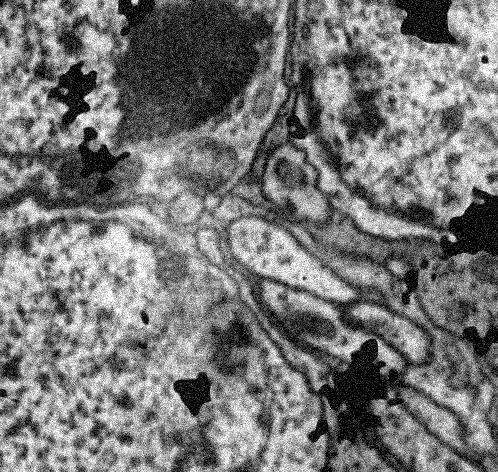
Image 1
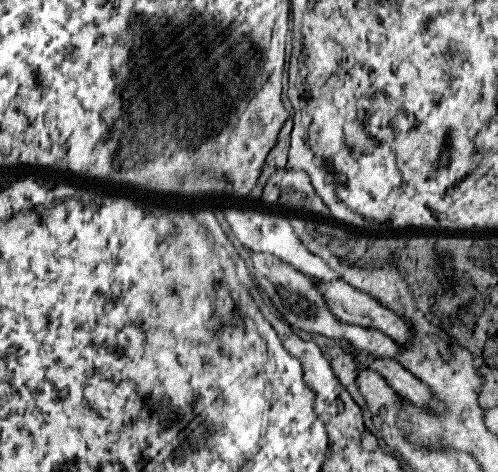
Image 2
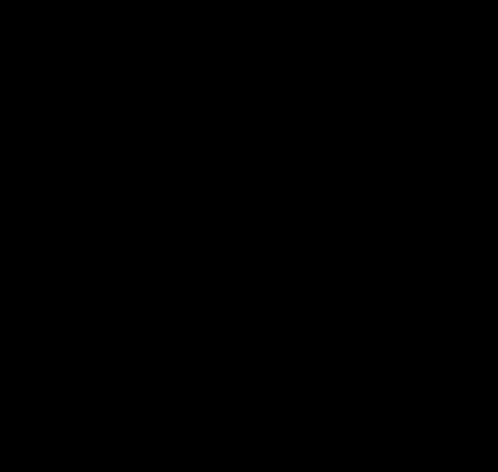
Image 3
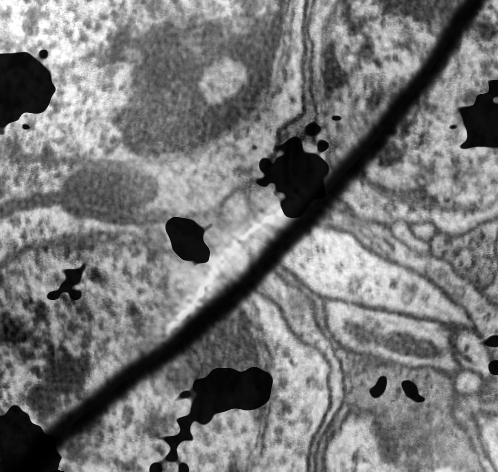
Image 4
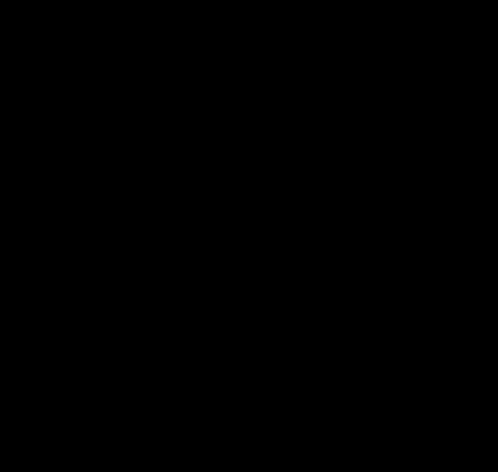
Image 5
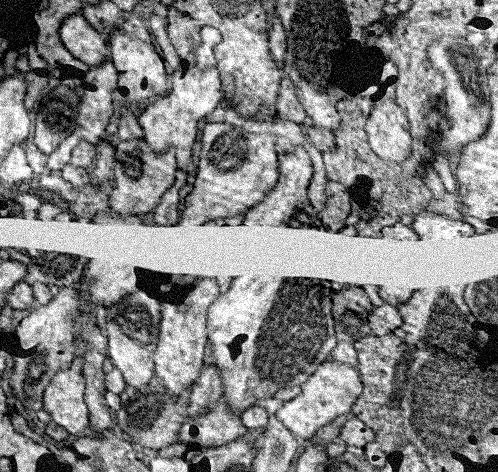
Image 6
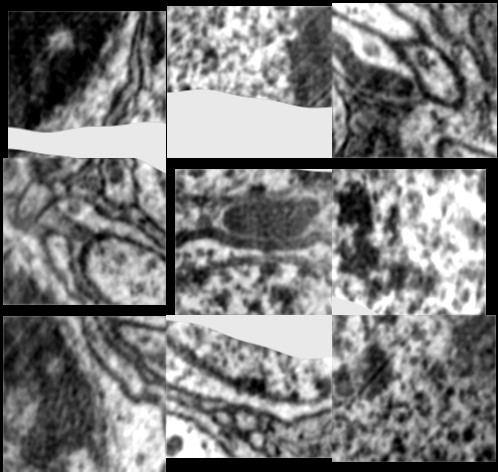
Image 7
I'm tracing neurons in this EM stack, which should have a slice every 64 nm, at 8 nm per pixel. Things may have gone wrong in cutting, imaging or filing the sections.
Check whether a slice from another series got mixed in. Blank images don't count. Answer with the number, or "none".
6

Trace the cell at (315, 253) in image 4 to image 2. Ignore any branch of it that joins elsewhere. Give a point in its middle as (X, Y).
(258, 225)

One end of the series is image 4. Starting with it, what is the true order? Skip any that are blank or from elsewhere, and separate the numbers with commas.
4, 7, 1, 2

